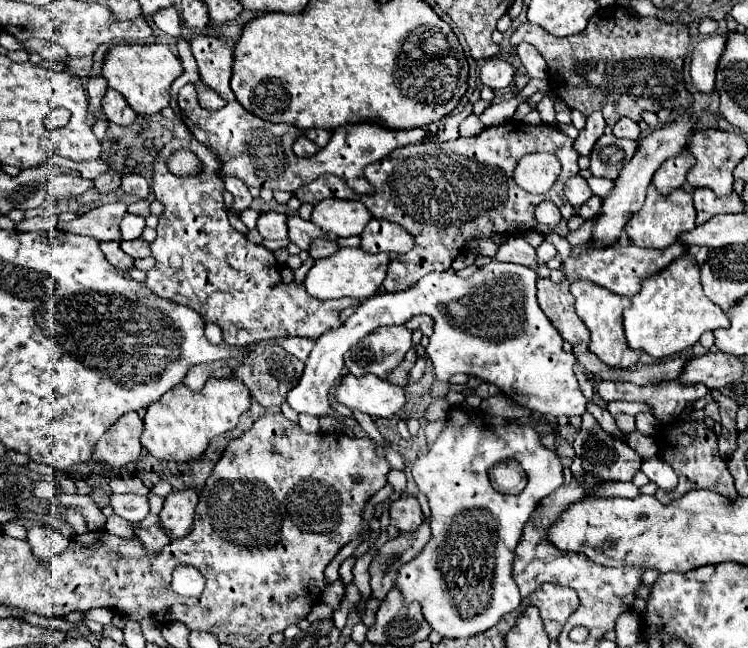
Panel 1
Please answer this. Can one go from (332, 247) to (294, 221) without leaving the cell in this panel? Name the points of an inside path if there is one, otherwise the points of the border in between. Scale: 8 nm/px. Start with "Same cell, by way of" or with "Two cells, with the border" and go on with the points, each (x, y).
Two cells, with the border (309, 252), (311, 251), (311, 244), (316, 239), (327, 237)

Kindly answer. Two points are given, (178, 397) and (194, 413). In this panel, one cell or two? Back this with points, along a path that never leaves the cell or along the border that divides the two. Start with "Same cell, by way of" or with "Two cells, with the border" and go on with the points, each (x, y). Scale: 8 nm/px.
Same cell, by way of (184, 415)

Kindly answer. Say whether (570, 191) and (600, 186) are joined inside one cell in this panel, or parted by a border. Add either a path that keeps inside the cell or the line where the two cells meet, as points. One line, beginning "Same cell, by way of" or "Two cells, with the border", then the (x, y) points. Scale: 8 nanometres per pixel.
Two cells, with the border (586, 180), (588, 182), (588, 185), (591, 187), (591, 190), (593, 191), (594, 195)

